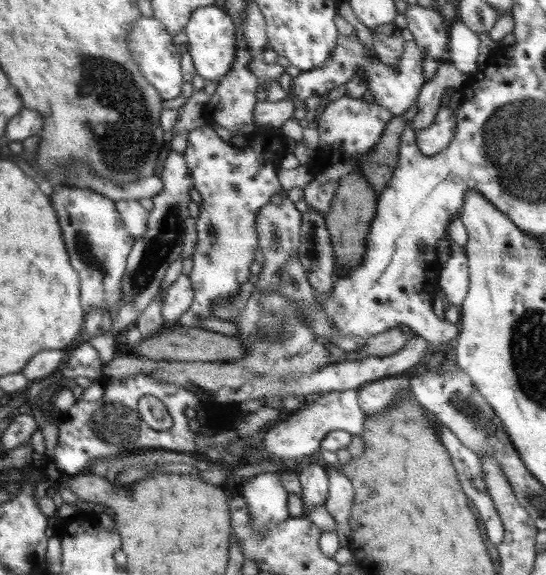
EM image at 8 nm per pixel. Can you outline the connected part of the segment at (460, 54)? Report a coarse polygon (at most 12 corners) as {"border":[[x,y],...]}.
{"border":[[458,16],[448,32],[448,56],[462,73],[478,69],[479,35]]}

